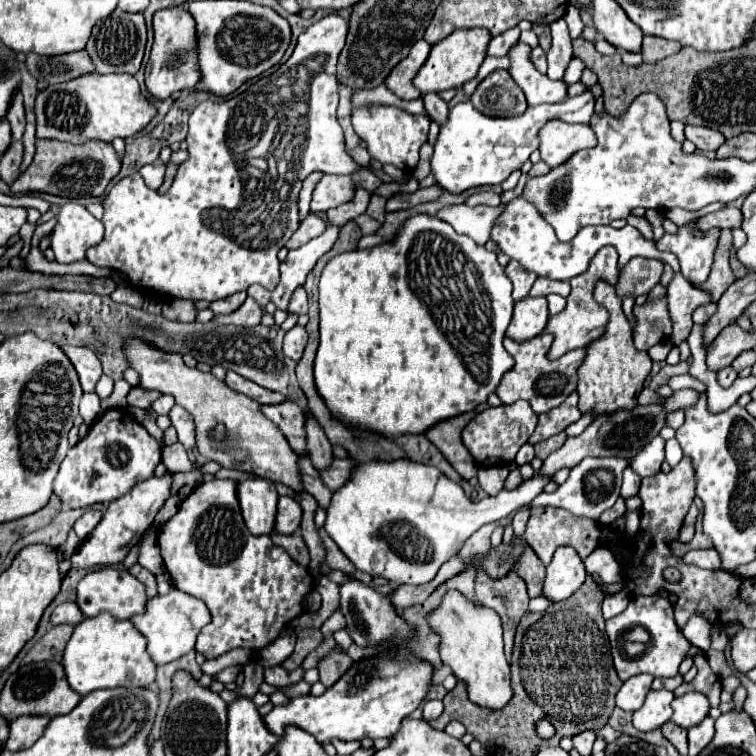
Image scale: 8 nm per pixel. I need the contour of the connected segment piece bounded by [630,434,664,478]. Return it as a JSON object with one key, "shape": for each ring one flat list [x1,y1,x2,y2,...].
{"shape":[[658,434,634,460,632,460,632,468,638,476,646,478,650,474,658,474,660,472,660,466,664,462,664,440,662,436]]}

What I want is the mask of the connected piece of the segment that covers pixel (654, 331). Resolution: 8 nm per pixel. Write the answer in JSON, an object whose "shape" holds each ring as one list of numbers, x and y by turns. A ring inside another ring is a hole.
{"shape":[[666,296,636,306,634,318,636,326,633,330,633,339,638,351,648,351,654,344,668,340,672,334,672,320,668,314]]}

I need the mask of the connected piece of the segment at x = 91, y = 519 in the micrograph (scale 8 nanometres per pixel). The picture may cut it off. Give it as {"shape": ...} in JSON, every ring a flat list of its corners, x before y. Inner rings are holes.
{"shape":[[90,510,90,512,82,514,82,518,78,518,76,524,74,524,74,532,78,534,78,538,80,538,80,540,88,538,90,532,92,532,92,530,96,528,96,524,100,522,100,518,102,518,102,512,98,512,98,510]]}

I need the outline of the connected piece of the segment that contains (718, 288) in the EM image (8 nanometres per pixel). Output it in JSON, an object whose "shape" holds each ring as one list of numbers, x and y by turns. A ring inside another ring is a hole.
{"shape":[[724,230,718,238,718,246,714,252,714,262,712,262,712,272,708,280,696,288,704,290,710,294,712,302,718,302,720,296,726,292,726,288,736,280,730,266,728,266,728,250,732,246,732,234,730,230]]}

